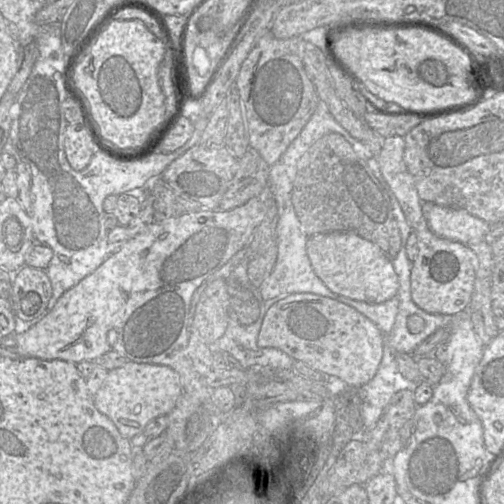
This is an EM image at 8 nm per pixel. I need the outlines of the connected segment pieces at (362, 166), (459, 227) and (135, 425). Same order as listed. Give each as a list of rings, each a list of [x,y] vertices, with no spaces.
[[[337,133],[323,136],[301,157],[291,200],[301,229],[308,237],[320,233],[354,232],[376,244],[391,259],[401,249],[401,233],[389,195],[367,162]]]
[[[423,202],[422,210],[431,231],[441,238],[457,241],[465,245],[479,243],[483,240],[489,242],[492,224],[468,213],[464,209],[441,206],[432,202]]]
[[[129,361],[120,368],[108,371],[102,386],[94,394],[93,401],[95,407],[114,423],[119,433],[130,440],[142,433],[151,420],[167,416],[181,394],[180,377],[170,367]]]

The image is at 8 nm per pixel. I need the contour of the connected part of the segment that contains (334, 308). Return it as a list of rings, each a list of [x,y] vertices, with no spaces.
[[[312,293],[290,294],[265,312],[258,333],[260,347],[277,348],[294,361],[361,388],[376,374],[384,353],[385,335],[355,308]]]

